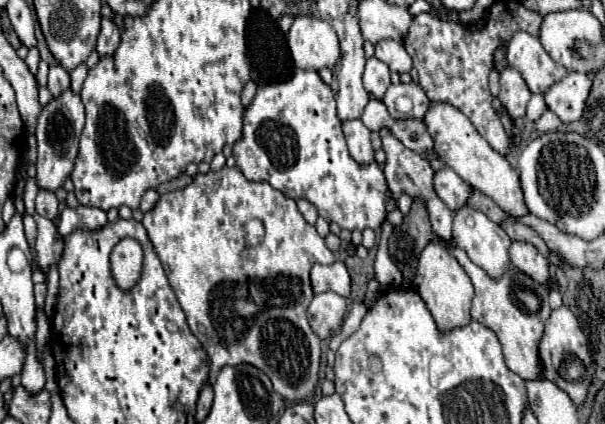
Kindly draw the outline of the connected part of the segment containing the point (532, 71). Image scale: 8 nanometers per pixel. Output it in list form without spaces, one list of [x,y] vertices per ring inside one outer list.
[[[525,31],[515,33],[509,41],[507,61],[523,75],[531,93],[545,93],[553,83],[567,75],[567,69],[557,65],[547,51],[543,51],[539,37]]]

